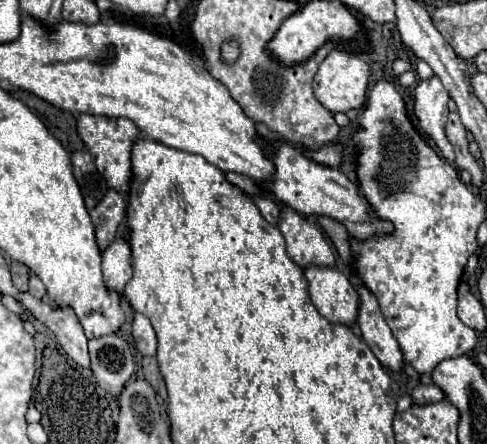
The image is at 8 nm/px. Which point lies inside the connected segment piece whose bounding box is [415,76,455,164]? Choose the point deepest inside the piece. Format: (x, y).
(431, 98)

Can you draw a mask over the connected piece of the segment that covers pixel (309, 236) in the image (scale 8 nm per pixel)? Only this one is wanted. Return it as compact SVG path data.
M281 206L281 220L277 226L287 242L289 258L301 268L309 264L333 266L335 258L331 246L323 238L323 232L313 226L307 218L289 206Z

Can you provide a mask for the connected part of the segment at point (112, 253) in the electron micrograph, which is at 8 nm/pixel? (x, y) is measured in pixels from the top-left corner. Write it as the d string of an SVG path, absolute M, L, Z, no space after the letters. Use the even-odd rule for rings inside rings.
M127 236L115 238L113 244L109 244L103 250L103 276L105 286L111 290L123 292L125 284L131 280L133 268L131 268L131 246L127 242Z

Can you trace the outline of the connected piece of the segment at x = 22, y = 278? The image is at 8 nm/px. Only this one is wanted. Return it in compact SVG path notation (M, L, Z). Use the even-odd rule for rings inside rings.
M19 262L11 264L11 278L13 278L15 288L19 288L19 292L27 292L27 280L29 280L27 266L23 266Z

